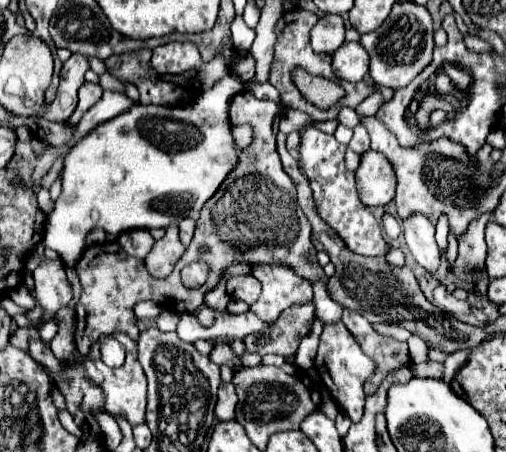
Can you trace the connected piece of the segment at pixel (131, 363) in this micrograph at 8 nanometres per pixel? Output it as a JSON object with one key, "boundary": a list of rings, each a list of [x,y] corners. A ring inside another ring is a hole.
{"boundary":[[[118,334],[118,342],[124,344],[126,348],[126,362],[120,368],[108,368],[102,360],[100,360],[100,352],[98,352],[98,344],[94,346],[92,354],[82,362],[82,366],[86,368],[88,376],[104,390],[106,394],[106,412],[112,416],[124,416],[132,426],[142,424],[144,422],[144,414],[146,414],[146,376],[142,372],[142,366],[138,364],[138,348],[136,348],[136,340],[130,340],[126,334]]]}

